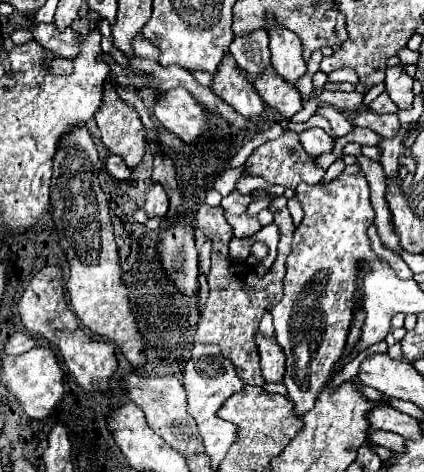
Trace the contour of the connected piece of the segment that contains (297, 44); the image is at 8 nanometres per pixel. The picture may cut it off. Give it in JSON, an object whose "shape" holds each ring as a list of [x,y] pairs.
{"shape":[[[271,16],[267,22],[267,30],[271,38],[271,64],[287,82],[299,82],[299,78],[307,72],[307,64],[301,56],[301,40],[293,32],[275,26]]]}

